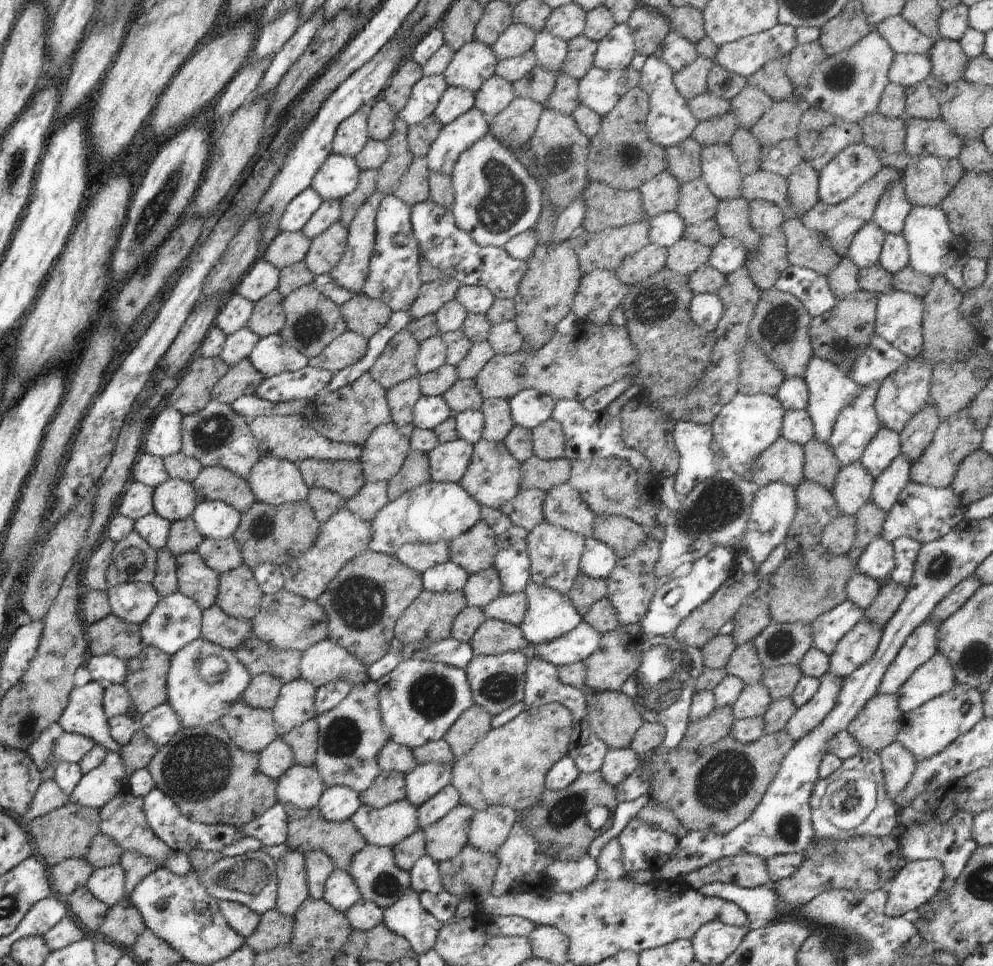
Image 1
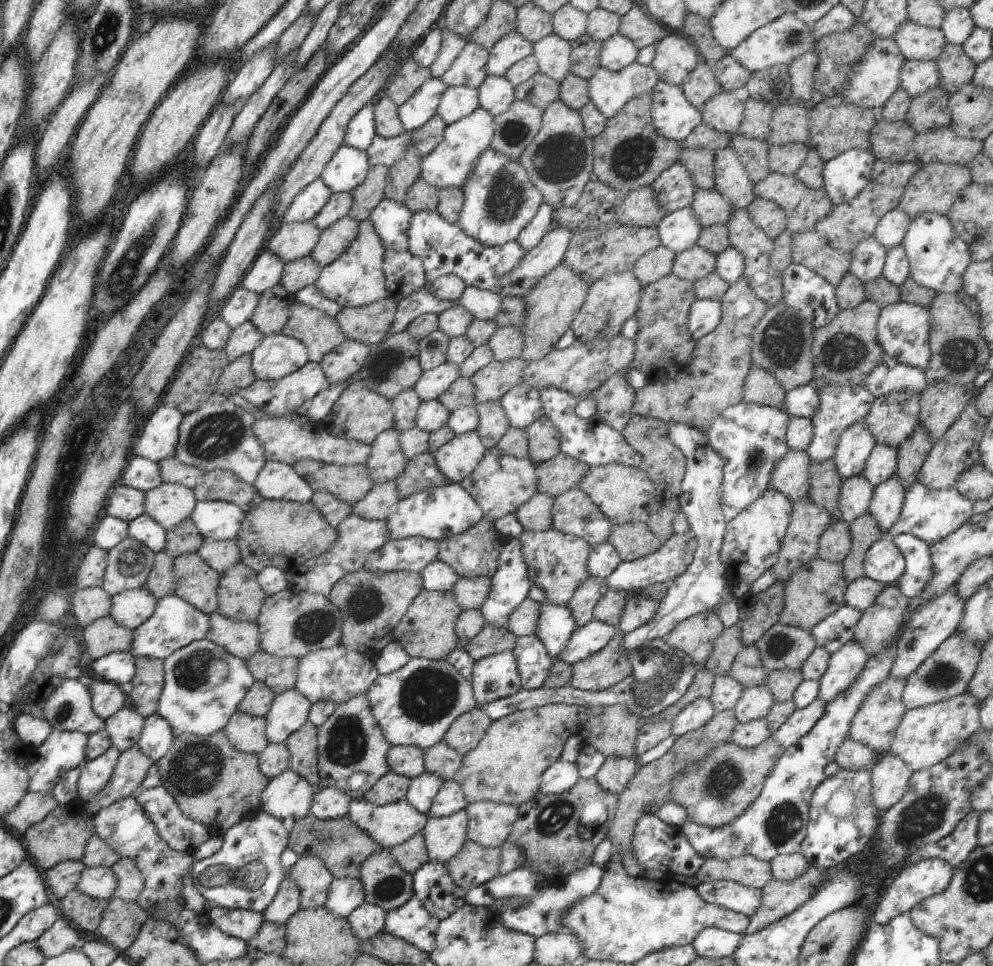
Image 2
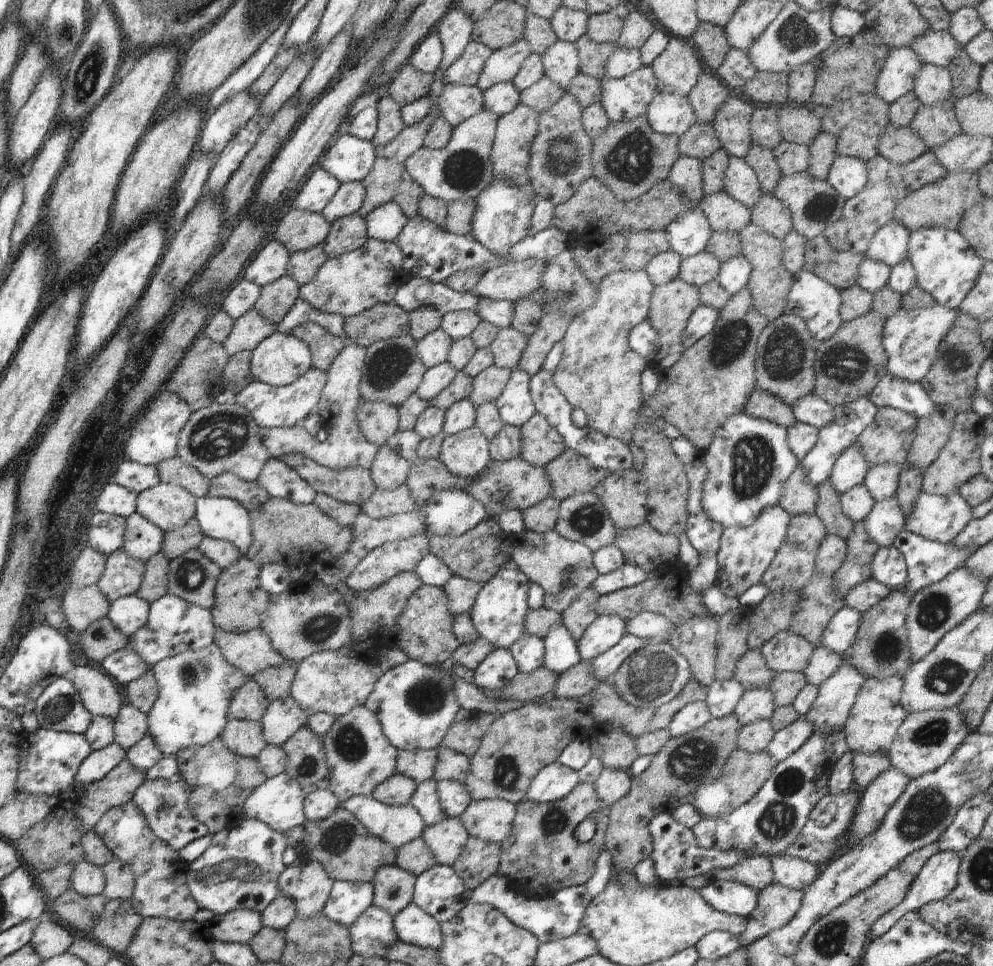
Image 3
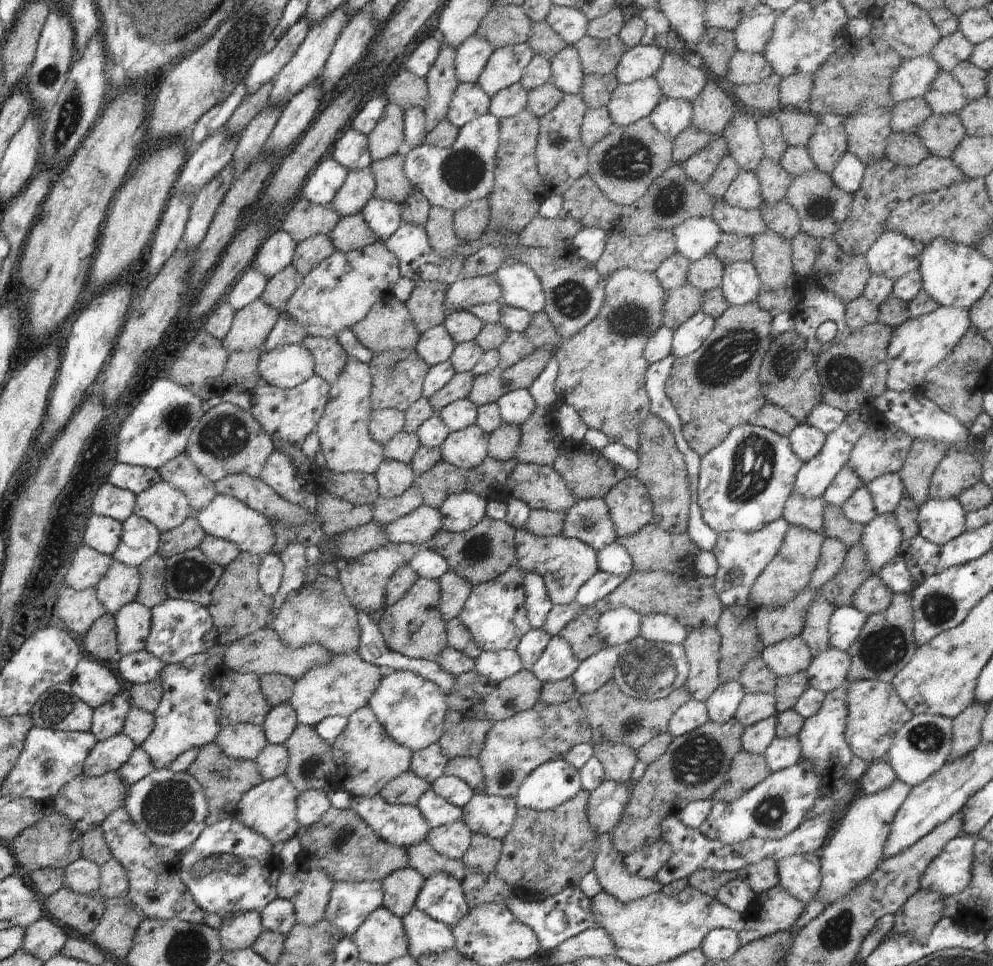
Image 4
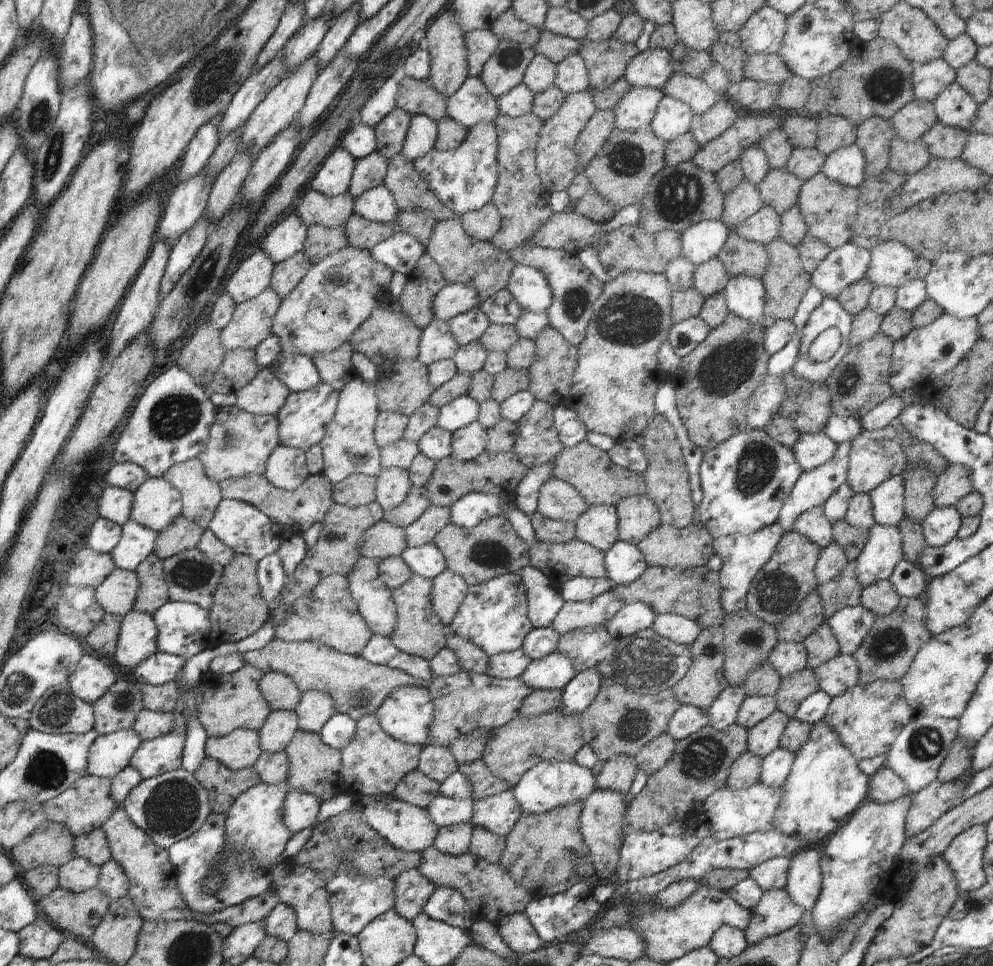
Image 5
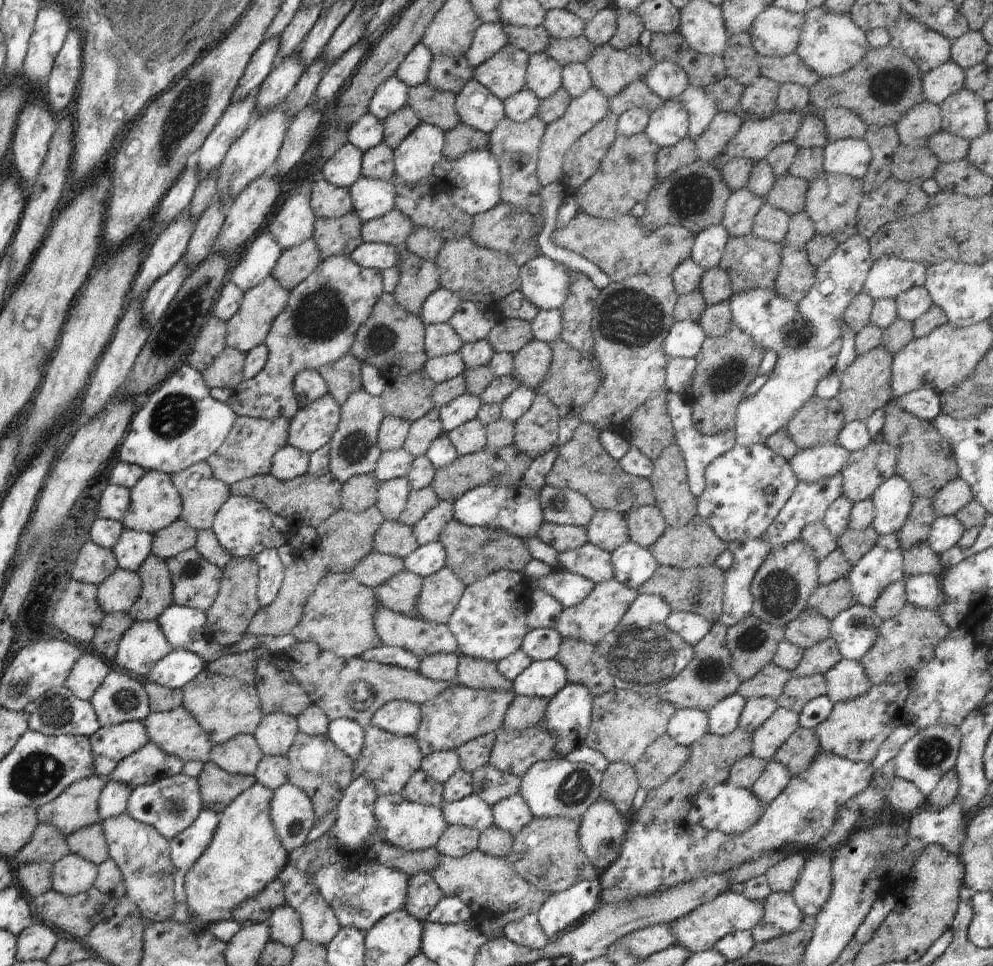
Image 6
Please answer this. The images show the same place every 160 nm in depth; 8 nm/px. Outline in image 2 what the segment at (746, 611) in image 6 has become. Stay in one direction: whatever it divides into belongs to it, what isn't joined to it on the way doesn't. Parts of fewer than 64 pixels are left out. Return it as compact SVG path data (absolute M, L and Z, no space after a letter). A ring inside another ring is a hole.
M771 487L759 499L749 504L748 508L729 515L720 560L724 563L725 577L731 588L742 580L753 583L765 570L778 562L780 545L786 536L791 512L791 500Z

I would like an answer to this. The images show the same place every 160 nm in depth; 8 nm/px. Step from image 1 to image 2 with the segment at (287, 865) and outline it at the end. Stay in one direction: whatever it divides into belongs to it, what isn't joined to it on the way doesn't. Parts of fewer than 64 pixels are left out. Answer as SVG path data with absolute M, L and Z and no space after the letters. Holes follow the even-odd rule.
M285 874L270 906L263 912L266 921L285 925L301 909L300 889Z

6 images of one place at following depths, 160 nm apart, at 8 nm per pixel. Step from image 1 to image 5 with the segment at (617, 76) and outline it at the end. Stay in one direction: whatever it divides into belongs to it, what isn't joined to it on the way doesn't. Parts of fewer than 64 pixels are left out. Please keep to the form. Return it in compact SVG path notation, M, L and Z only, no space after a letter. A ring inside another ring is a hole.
M631 86L613 108L615 126L625 131L633 131L640 127L650 126L654 118L658 103L665 94L657 88Z

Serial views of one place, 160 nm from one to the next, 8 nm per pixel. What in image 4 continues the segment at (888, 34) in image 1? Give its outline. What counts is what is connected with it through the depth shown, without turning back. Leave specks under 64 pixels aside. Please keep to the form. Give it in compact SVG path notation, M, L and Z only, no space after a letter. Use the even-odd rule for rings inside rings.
M956 31L938 40L929 55L942 71L952 73L957 64L969 60L973 48L974 45L960 31Z

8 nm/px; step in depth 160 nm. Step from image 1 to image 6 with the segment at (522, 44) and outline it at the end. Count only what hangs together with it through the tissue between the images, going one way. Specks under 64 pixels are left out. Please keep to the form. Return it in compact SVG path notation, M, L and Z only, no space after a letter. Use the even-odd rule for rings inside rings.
M506 43L492 58L473 69L473 79L505 101L525 88L528 61L529 54L525 50Z

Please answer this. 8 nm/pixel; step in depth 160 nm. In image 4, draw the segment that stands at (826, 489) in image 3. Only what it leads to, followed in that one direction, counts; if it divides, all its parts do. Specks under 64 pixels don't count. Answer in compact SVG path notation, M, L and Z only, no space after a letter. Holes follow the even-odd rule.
M825 503L823 523L824 532L822 535L837 538L847 548L850 548L862 538L864 525L848 520L840 507Z

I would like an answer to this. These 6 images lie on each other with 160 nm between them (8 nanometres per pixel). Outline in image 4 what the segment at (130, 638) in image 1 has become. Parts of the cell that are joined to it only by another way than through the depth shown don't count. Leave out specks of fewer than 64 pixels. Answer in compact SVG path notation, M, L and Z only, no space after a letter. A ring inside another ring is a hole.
M107 612L95 620L84 634L83 641L84 648L92 656L98 656L100 660L114 660L119 652L114 615Z

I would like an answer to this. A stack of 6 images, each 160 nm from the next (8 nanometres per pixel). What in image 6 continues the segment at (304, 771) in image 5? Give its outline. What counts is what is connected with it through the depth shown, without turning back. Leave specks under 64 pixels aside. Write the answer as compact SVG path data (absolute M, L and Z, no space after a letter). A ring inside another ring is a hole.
M300 731L296 733L294 742L286 755L290 761L290 772L292 773L292 776L288 775L289 783L308 795L312 801L317 820L325 817L332 809L336 809L344 789L348 788L348 785L353 781L354 760L342 752L326 735L307 735ZM296 768L302 768L304 772L308 772L308 778L298 778Z

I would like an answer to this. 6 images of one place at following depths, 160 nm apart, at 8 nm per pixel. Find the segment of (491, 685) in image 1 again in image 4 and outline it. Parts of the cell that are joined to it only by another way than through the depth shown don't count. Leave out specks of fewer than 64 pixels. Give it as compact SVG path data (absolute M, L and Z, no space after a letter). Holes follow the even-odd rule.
M515 650L484 651L475 658L475 671L490 682L500 682L525 668Z

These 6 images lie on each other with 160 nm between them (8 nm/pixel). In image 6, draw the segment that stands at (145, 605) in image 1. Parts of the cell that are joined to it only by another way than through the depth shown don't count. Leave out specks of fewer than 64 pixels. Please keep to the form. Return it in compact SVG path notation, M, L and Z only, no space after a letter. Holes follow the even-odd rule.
M157 620L133 621L132 626L123 632L114 659L121 668L124 667L126 670L132 670L135 675L147 676L150 669L156 664L156 661L164 658L164 656L172 651L173 648L166 640Z

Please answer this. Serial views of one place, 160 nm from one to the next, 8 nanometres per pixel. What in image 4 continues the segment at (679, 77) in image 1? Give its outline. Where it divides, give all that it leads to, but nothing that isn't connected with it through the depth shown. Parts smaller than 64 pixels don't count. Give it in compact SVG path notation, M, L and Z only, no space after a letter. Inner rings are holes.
M708 80L691 105L692 125L713 135L722 134L724 127L737 110L732 99L712 80Z

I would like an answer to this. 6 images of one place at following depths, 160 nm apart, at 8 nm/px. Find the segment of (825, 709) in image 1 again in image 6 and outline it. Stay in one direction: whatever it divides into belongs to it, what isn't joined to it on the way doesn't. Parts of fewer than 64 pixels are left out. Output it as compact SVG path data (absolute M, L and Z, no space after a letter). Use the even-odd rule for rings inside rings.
M772 758L760 778L752 785L751 791L758 799L769 804L788 786L791 777L787 766Z

